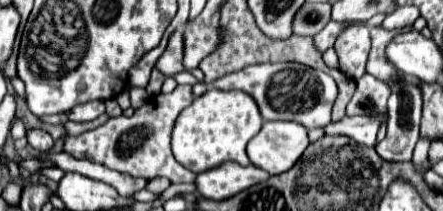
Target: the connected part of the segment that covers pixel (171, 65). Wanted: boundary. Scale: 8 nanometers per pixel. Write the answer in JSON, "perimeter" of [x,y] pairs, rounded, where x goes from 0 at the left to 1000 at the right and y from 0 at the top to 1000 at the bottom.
{"perimeter":[[[402,123],[397,152],[384,171],[375,246],[352,294],[352,322],[375,360],[415,341],[415,322],[411,322],[411,161],[415,161],[415,123]]]}

